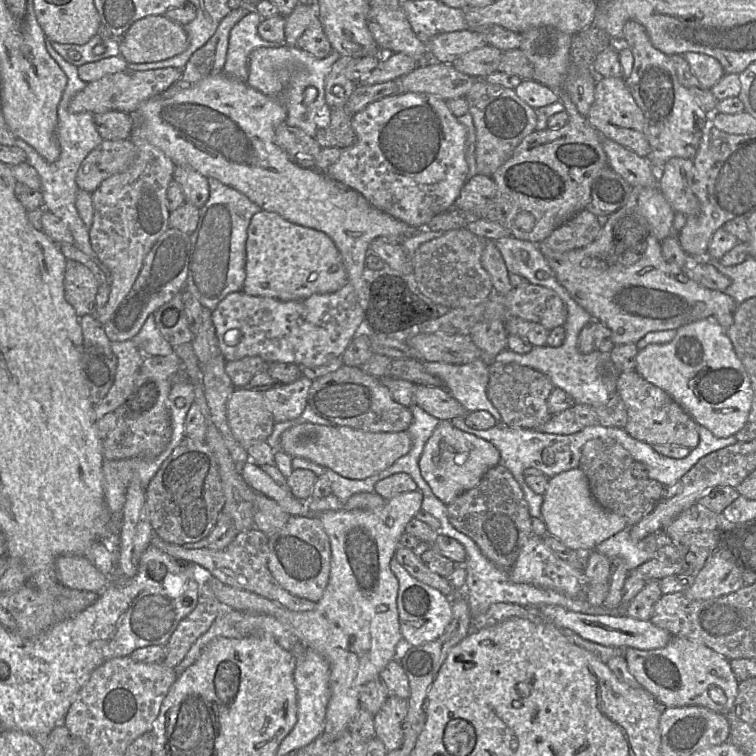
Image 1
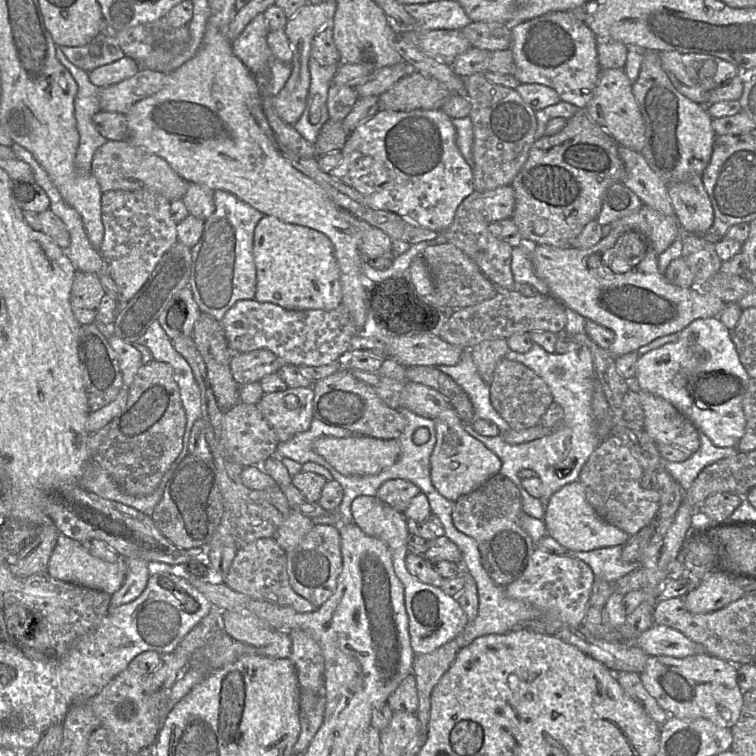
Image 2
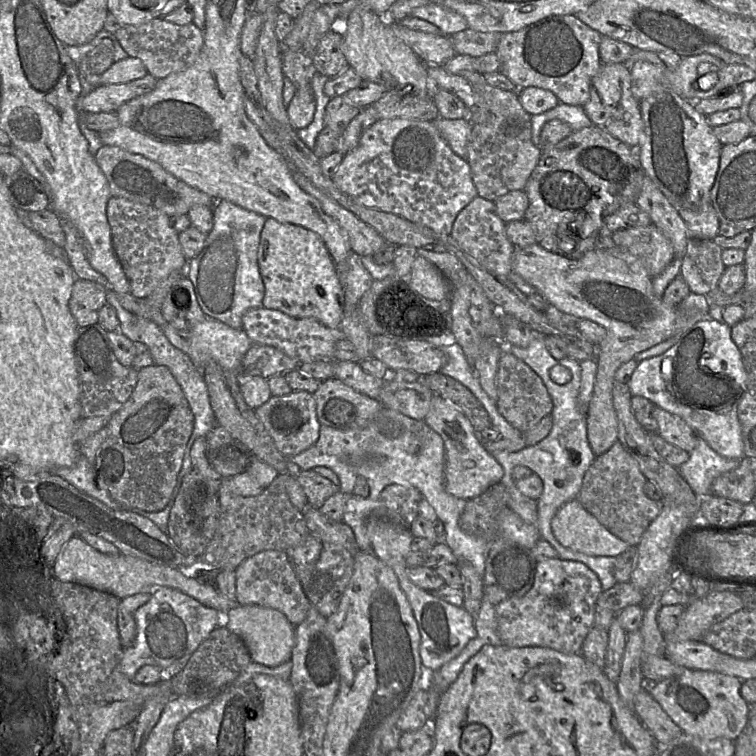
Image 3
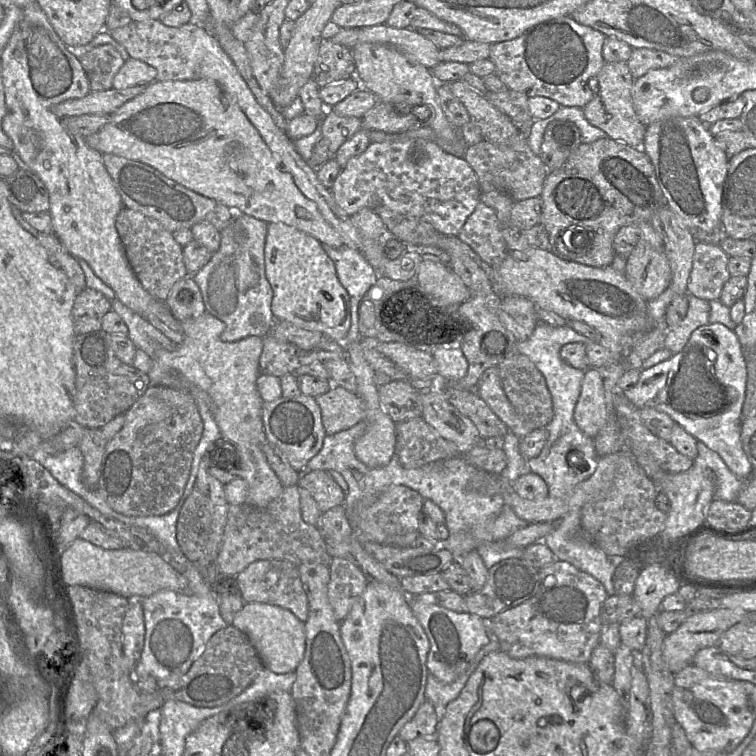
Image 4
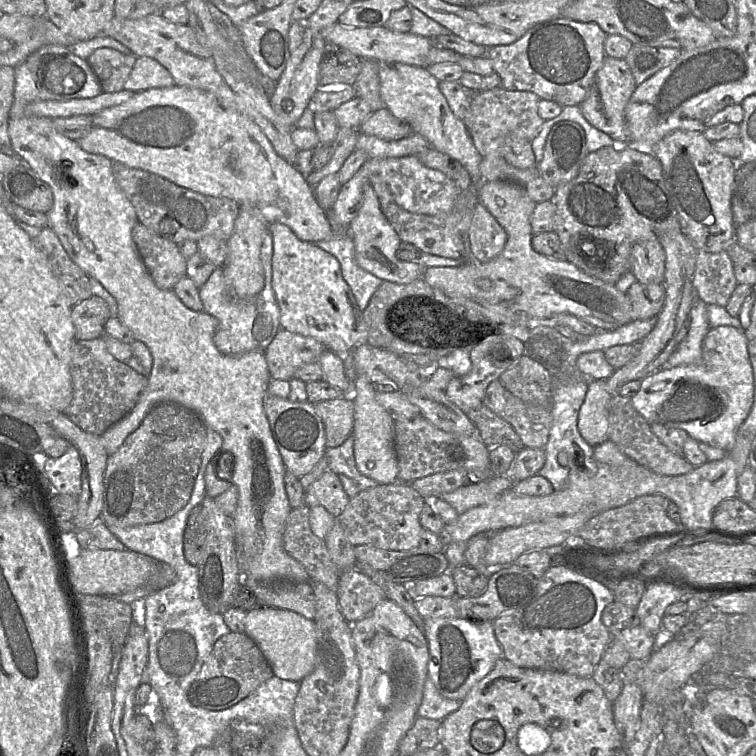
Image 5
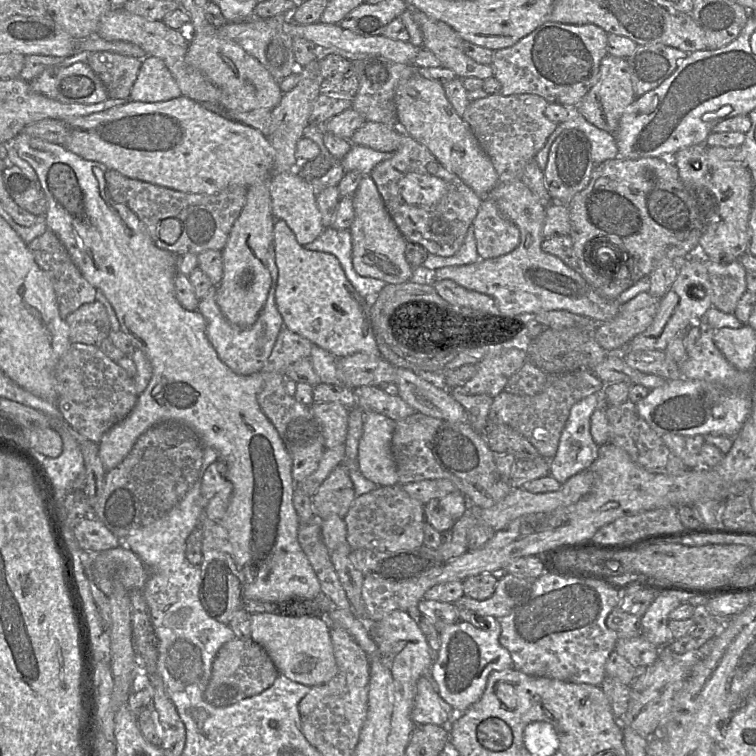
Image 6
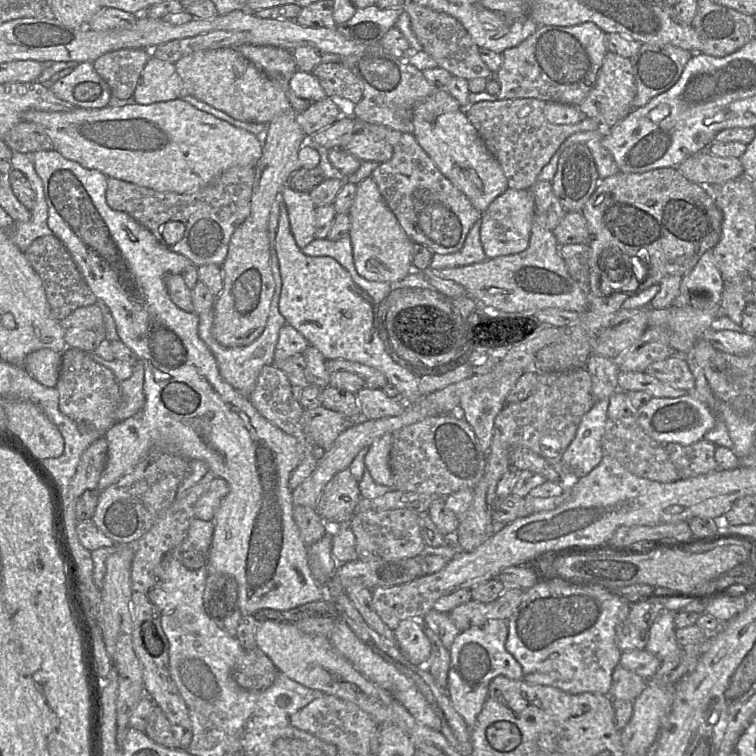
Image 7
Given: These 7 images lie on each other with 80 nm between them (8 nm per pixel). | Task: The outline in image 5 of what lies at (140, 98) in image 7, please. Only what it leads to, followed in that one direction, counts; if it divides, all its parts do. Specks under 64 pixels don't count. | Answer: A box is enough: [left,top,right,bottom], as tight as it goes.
[124,57,175,93]

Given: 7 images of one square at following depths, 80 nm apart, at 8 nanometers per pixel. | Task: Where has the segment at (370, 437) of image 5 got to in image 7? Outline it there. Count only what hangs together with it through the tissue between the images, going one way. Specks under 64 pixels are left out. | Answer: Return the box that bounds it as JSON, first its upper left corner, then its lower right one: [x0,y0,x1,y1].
[364,434,394,487]

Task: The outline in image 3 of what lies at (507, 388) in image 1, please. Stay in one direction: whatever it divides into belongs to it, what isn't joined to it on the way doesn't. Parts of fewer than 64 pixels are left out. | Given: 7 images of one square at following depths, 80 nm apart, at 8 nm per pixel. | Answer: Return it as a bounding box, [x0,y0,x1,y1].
[496,350,553,432]

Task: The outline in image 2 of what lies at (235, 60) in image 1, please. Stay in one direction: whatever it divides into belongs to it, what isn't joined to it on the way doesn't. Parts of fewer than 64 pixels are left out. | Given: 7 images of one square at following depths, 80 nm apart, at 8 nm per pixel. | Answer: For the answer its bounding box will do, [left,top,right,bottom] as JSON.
[232,13,273,97]

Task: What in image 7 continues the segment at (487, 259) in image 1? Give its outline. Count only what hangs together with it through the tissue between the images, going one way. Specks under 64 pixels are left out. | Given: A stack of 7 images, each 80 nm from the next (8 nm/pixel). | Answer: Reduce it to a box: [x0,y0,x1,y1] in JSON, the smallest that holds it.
[480,189,535,259]

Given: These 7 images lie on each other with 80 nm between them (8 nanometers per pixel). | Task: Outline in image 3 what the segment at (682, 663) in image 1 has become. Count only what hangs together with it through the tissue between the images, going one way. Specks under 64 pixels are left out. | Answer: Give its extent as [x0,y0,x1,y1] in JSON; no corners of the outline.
[645,668,749,741]

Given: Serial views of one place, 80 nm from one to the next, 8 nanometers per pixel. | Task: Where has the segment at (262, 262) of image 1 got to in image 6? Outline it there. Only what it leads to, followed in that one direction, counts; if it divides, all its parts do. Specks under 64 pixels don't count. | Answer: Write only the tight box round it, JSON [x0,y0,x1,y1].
[273,219,382,358]

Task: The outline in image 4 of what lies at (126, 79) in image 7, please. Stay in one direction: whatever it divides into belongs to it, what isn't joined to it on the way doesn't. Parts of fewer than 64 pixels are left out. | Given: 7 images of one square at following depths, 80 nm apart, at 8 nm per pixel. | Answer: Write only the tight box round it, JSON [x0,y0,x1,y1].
[80,44,125,92]

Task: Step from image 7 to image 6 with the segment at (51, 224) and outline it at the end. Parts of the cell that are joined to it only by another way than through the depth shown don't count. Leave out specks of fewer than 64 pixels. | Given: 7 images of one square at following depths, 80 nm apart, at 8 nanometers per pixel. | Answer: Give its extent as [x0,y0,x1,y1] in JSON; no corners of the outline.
[11,132,321,605]

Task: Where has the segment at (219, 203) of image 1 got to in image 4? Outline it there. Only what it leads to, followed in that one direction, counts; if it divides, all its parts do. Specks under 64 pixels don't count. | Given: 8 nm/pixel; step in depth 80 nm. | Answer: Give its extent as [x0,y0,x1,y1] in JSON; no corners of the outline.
[193,213,276,342]

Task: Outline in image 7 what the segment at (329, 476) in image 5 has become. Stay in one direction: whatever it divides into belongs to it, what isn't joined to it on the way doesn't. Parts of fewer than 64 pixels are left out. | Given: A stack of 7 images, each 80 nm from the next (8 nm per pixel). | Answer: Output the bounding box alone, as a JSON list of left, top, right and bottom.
[315,468,360,524]

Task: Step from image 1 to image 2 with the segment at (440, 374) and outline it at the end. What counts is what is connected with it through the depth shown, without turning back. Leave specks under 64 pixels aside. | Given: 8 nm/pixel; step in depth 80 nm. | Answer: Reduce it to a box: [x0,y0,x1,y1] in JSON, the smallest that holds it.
[436,350,511,434]

